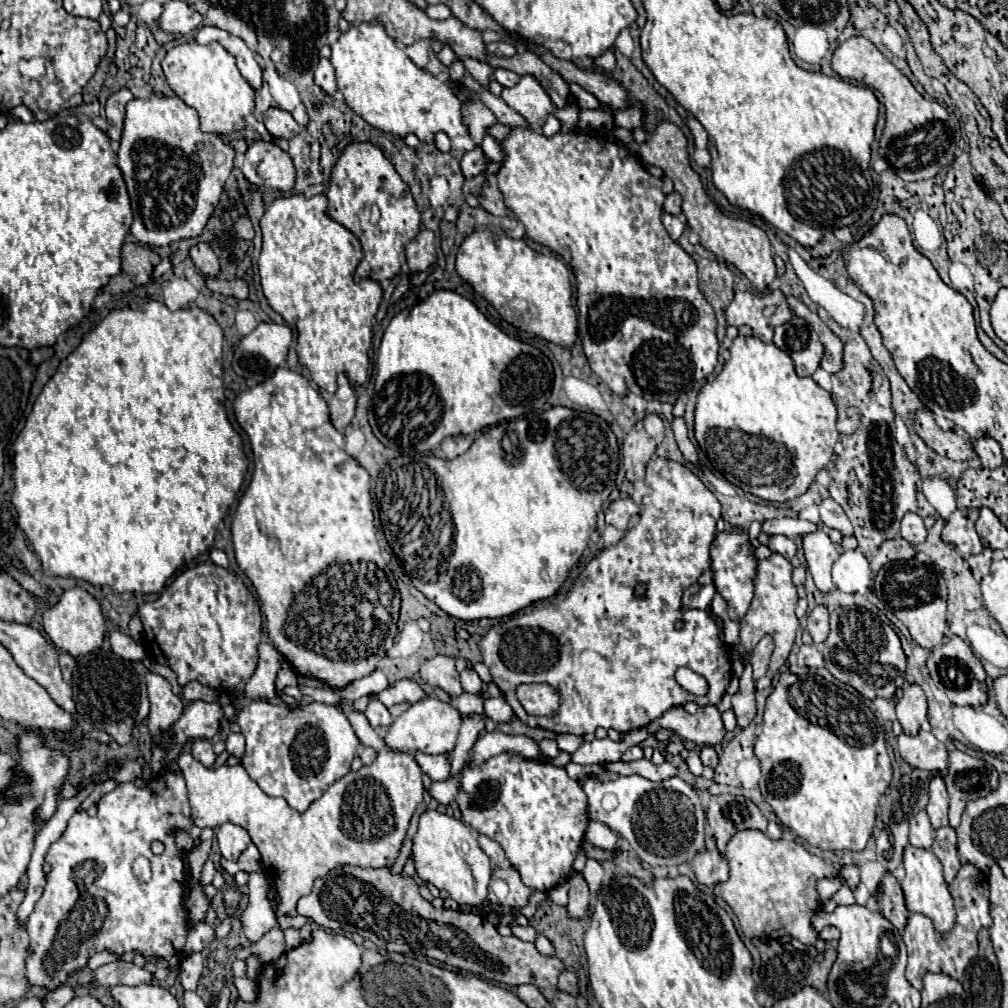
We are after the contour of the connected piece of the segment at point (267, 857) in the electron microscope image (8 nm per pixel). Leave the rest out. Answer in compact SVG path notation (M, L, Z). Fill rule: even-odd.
M344 700L344 714L360 742L372 746L378 756L370 766L348 772L342 780L334 782L304 814L294 812L284 798L264 794L242 764L206 768L188 752L182 752L176 760L188 786L194 824L212 828L230 820L250 834L262 856L264 874L274 880L280 896L276 904L278 914L296 910L296 902L312 890L314 880L326 876L336 866L390 868L398 858L410 818L422 802L422 770L414 756L390 750L378 730L368 724L366 716L352 710L352 702Z

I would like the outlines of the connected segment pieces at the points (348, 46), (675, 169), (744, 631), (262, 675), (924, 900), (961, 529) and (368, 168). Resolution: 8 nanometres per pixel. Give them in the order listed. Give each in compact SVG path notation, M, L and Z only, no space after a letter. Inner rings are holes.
M382 22L352 24L342 32L338 42L332 44L330 62L336 68L338 90L344 94L346 104L374 128L400 138L416 134L422 142L432 142L436 132L446 132L453 150L474 148L468 130L462 126L460 100L454 90L428 70L414 66L406 52L386 34Z
M664 120L656 126L656 130L642 144L636 144L632 130L626 130L626 128L614 128L614 138L618 144L624 144L626 148L630 148L644 164L660 166L664 170L664 174L674 182L674 190L684 200L682 212L686 214L688 226L692 228L692 232L696 232L700 236L700 244L708 252L716 254L720 260L734 264L758 290L766 290L766 286L776 278L776 266L772 260L772 246L770 246L766 232L748 220L736 220L736 218L722 214L718 210L718 206L706 196L702 182L700 182L700 176L690 168L688 150L686 150L688 140L682 134L682 130L676 124Z
M772 554L770 558L760 560L756 566L756 578L754 578L754 598L750 602L748 612L738 620L740 622L740 646L744 648L746 658L750 658L752 650L764 636L774 638L776 648L772 652L768 672L758 680L758 690L770 688L772 678L776 676L776 672L780 670L780 666L786 662L786 658L790 654L790 648L794 644L794 636L798 630L798 618L794 614L798 594L796 594L796 586L790 580L790 574L792 574L792 564L786 558L782 558L780 554Z
M261 642L258 646L258 668L246 684L246 698L248 700L271 700L276 697L274 683L277 672L282 666L282 656L276 648L268 642Z
M908 844L904 848L904 870L906 870L906 876L902 880L902 890L904 890L904 900L906 900L908 912L928 916L938 934L948 934L954 926L954 920L956 920L954 902L952 902L952 896L946 888L944 876L942 876L942 864L938 864L938 858L934 856L934 852L914 848Z
M956 508L942 528L942 540L946 544L956 546L956 550L962 556L980 554L982 544L976 534L976 528L974 528L976 518L978 518L978 512L974 512L970 508Z
M352 142L344 148L332 168L326 198L328 216L354 232L362 244L364 258L356 268L356 280L372 278L376 282L384 282L394 278L406 262L406 244L420 232L420 212L408 184L400 178L394 164L382 154L380 148L374 148L374 144ZM372 206L378 206L382 212L378 224L370 224Z

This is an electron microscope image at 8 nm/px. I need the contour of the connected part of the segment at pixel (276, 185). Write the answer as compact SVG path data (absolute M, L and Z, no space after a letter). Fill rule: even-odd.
M264 140L248 146L242 172L248 182L256 186L270 186L280 192L288 192L296 178L292 158L280 146Z

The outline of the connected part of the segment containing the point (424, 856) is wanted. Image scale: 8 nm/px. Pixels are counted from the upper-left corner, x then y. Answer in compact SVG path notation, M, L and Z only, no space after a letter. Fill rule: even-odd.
M424 810L418 820L418 832L414 834L412 858L416 874L424 882L434 884L438 890L448 892L458 904L480 906L486 900L492 864L480 850L472 830L454 816L440 814L438 810Z

